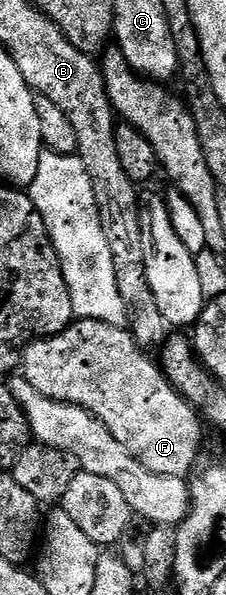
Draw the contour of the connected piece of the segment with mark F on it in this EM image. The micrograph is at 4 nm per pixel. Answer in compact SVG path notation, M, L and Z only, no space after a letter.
M86 318L74 321L62 334L30 342L25 347L19 370L35 392L91 412L143 468L159 476L185 478L198 465L206 427L200 413L165 379L164 369L149 358L152 357L138 346L128 329Z

